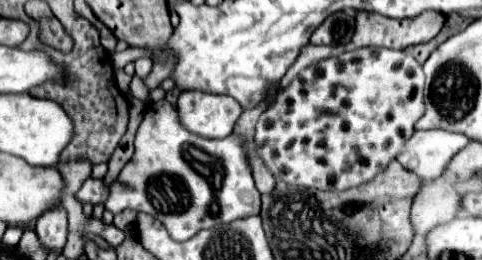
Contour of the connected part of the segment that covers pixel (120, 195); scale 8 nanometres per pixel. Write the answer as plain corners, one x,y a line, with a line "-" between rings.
151,102
135,136
135,154
131,162
121,170
117,182
111,186
111,196
105,202
105,210
113,214
123,212
125,208
155,216
167,228
169,236
177,242
185,242
197,232
213,228
217,224
229,224
231,220
259,214
261,196
253,184
245,140
235,132
221,140
201,138
181,124
177,110
169,102

